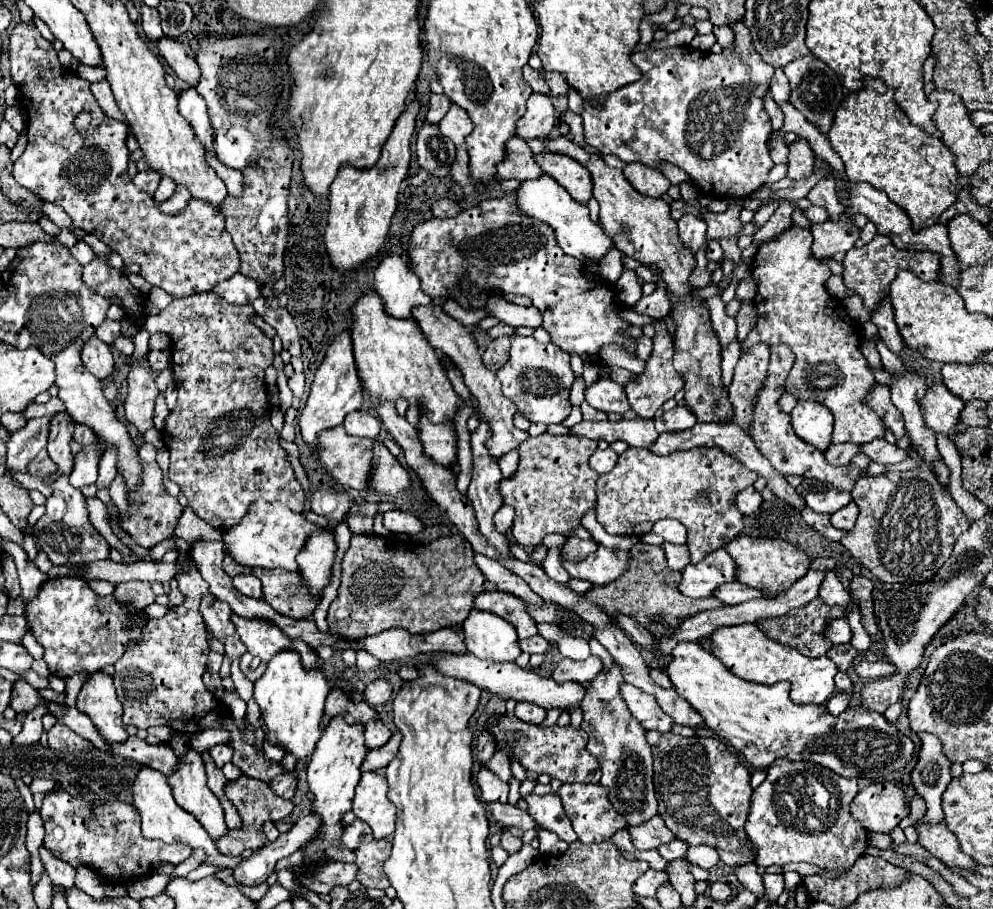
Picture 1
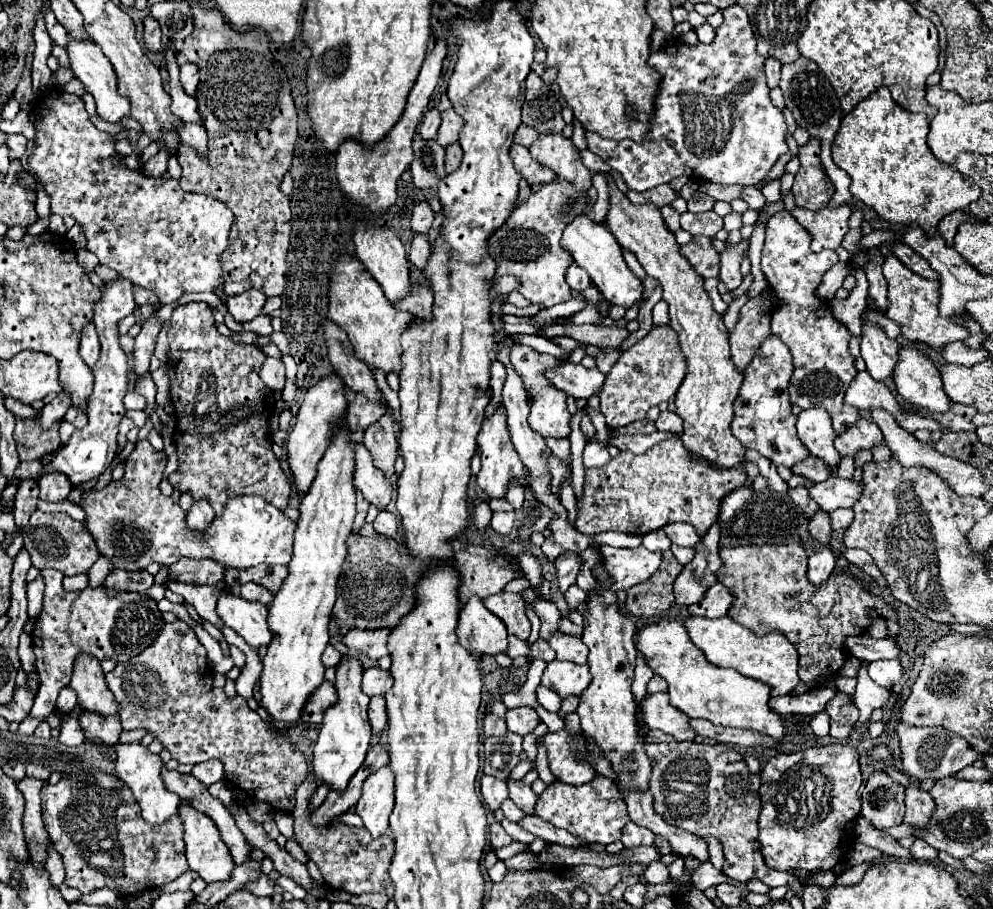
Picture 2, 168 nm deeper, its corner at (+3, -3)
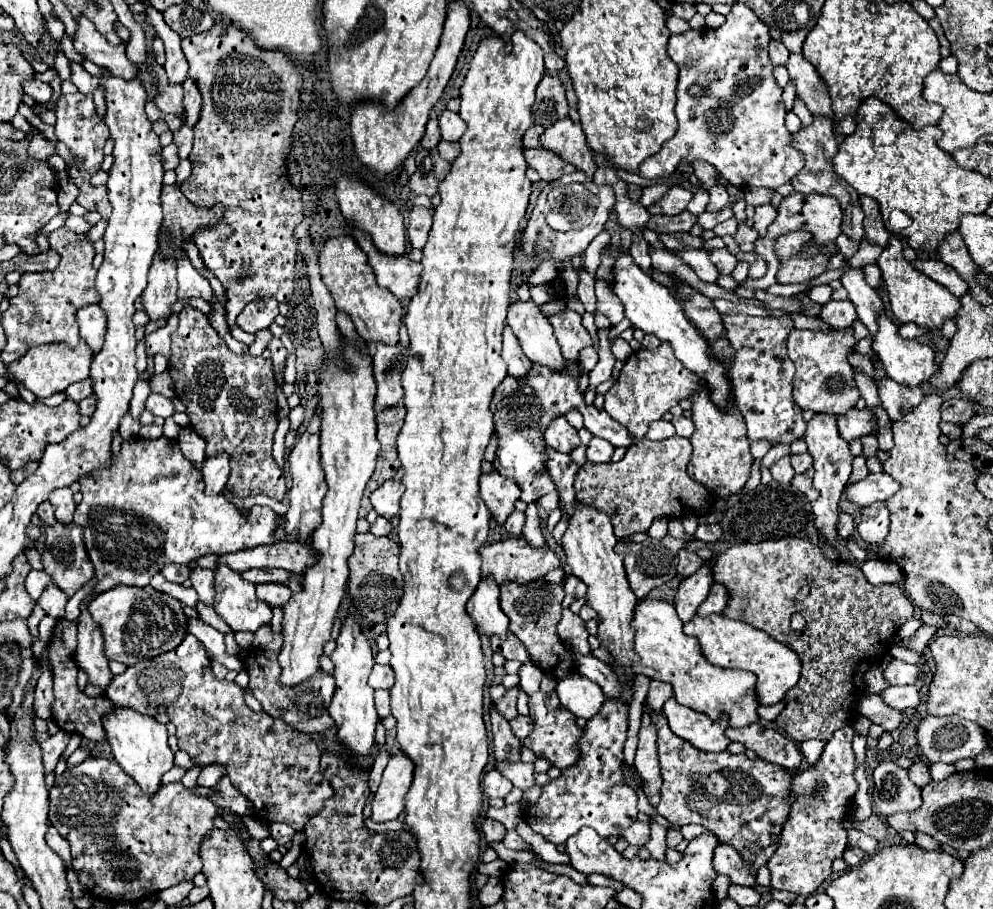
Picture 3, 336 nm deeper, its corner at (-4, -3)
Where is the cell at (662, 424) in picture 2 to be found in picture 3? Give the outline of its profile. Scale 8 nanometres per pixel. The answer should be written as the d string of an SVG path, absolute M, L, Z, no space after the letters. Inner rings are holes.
M678 416L678 418L672 418L672 424L676 428L676 434L678 436L684 436L684 438L690 438L692 432L694 432L694 424L690 418L684 418L684 416Z

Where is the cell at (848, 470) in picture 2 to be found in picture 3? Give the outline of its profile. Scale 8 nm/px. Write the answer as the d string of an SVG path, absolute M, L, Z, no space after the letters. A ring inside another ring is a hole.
M856 456L856 458L854 458L854 470L852 470L850 482L858 482L858 480L864 480L866 476L868 476L866 460L864 460L864 456Z

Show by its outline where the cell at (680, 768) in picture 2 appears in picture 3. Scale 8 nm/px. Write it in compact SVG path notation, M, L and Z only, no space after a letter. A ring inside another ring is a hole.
M654 714L658 726L658 756L662 774L662 796L656 810L672 824L702 824L730 844L752 870L762 868L776 852L782 824L788 818L790 774L766 760L750 760L746 754L702 752L672 734L664 714Z

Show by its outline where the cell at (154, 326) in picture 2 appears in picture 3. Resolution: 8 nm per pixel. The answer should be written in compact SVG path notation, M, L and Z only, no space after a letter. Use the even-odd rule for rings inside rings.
M156 254L152 270L148 272L148 286L140 296L144 310L150 316L150 322L166 320L172 314L172 304L178 300L176 290L176 262L162 260Z

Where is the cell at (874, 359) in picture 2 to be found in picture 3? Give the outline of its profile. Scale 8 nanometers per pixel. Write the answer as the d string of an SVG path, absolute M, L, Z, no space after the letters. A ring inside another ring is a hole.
M848 270L842 276L842 284L848 290L848 300L856 306L860 322L870 330L870 336L876 336L878 316L884 314L884 300L872 286L866 286L862 270Z

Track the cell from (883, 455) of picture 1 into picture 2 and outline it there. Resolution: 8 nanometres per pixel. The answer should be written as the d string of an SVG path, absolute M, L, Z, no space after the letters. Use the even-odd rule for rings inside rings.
M859 418L851 428L835 438L835 448L841 456L853 456L857 450L873 448L883 440L879 426L869 418Z

